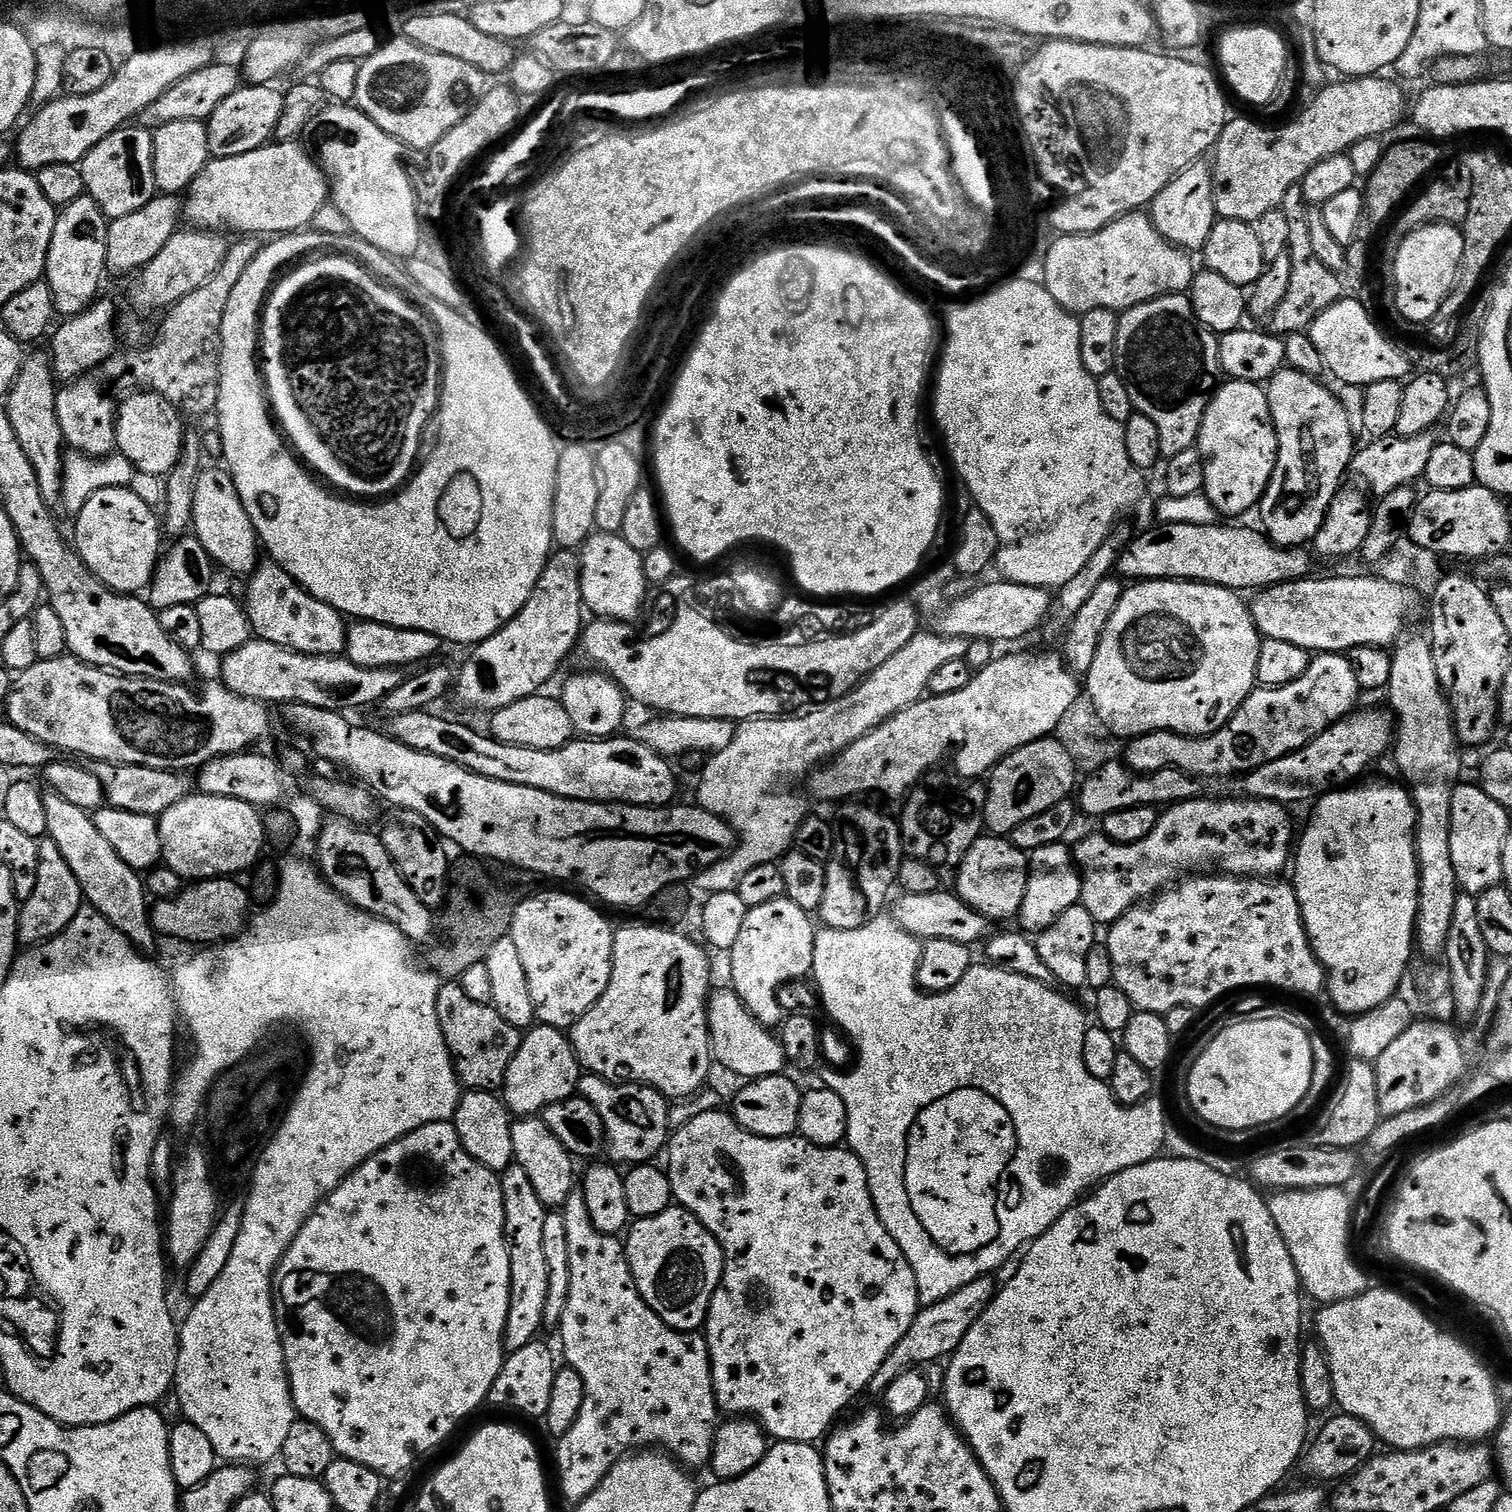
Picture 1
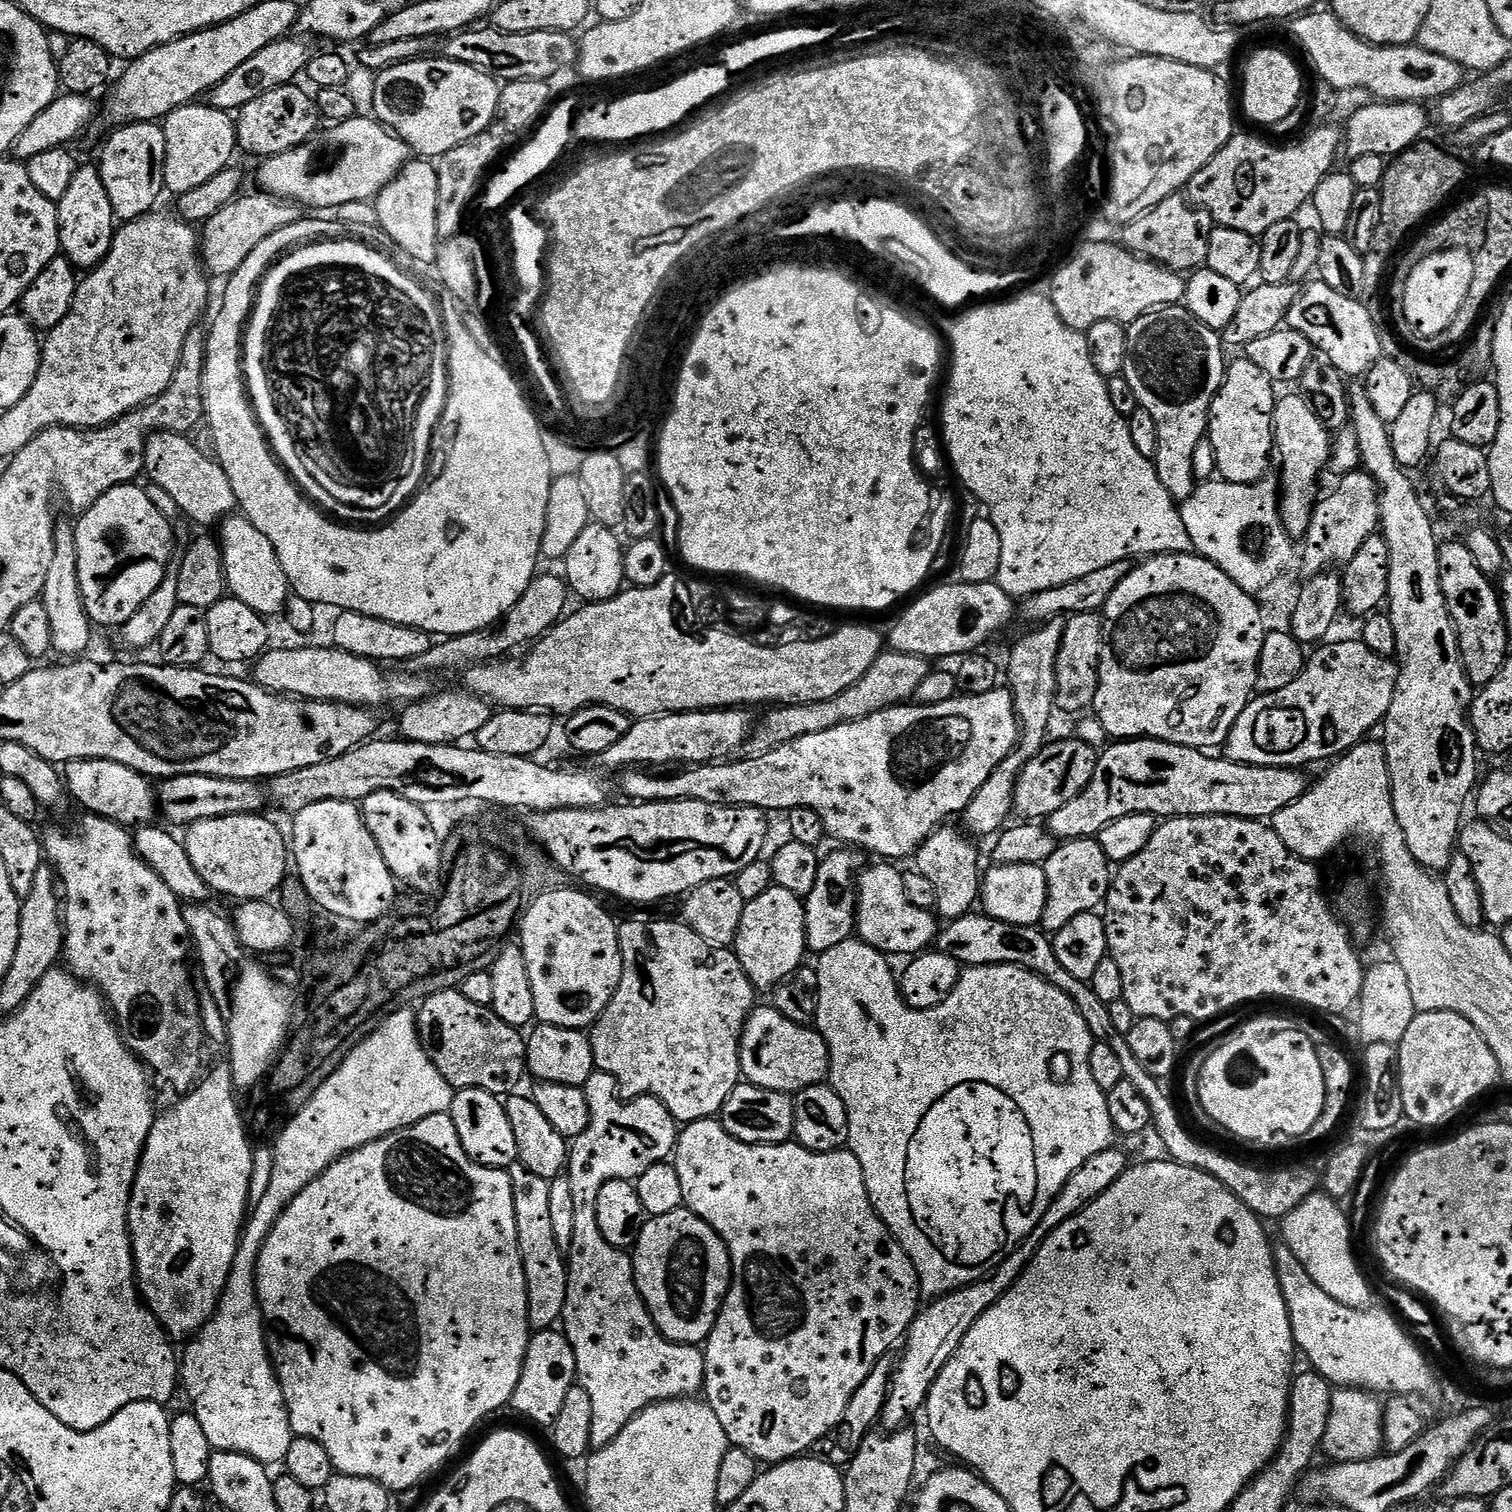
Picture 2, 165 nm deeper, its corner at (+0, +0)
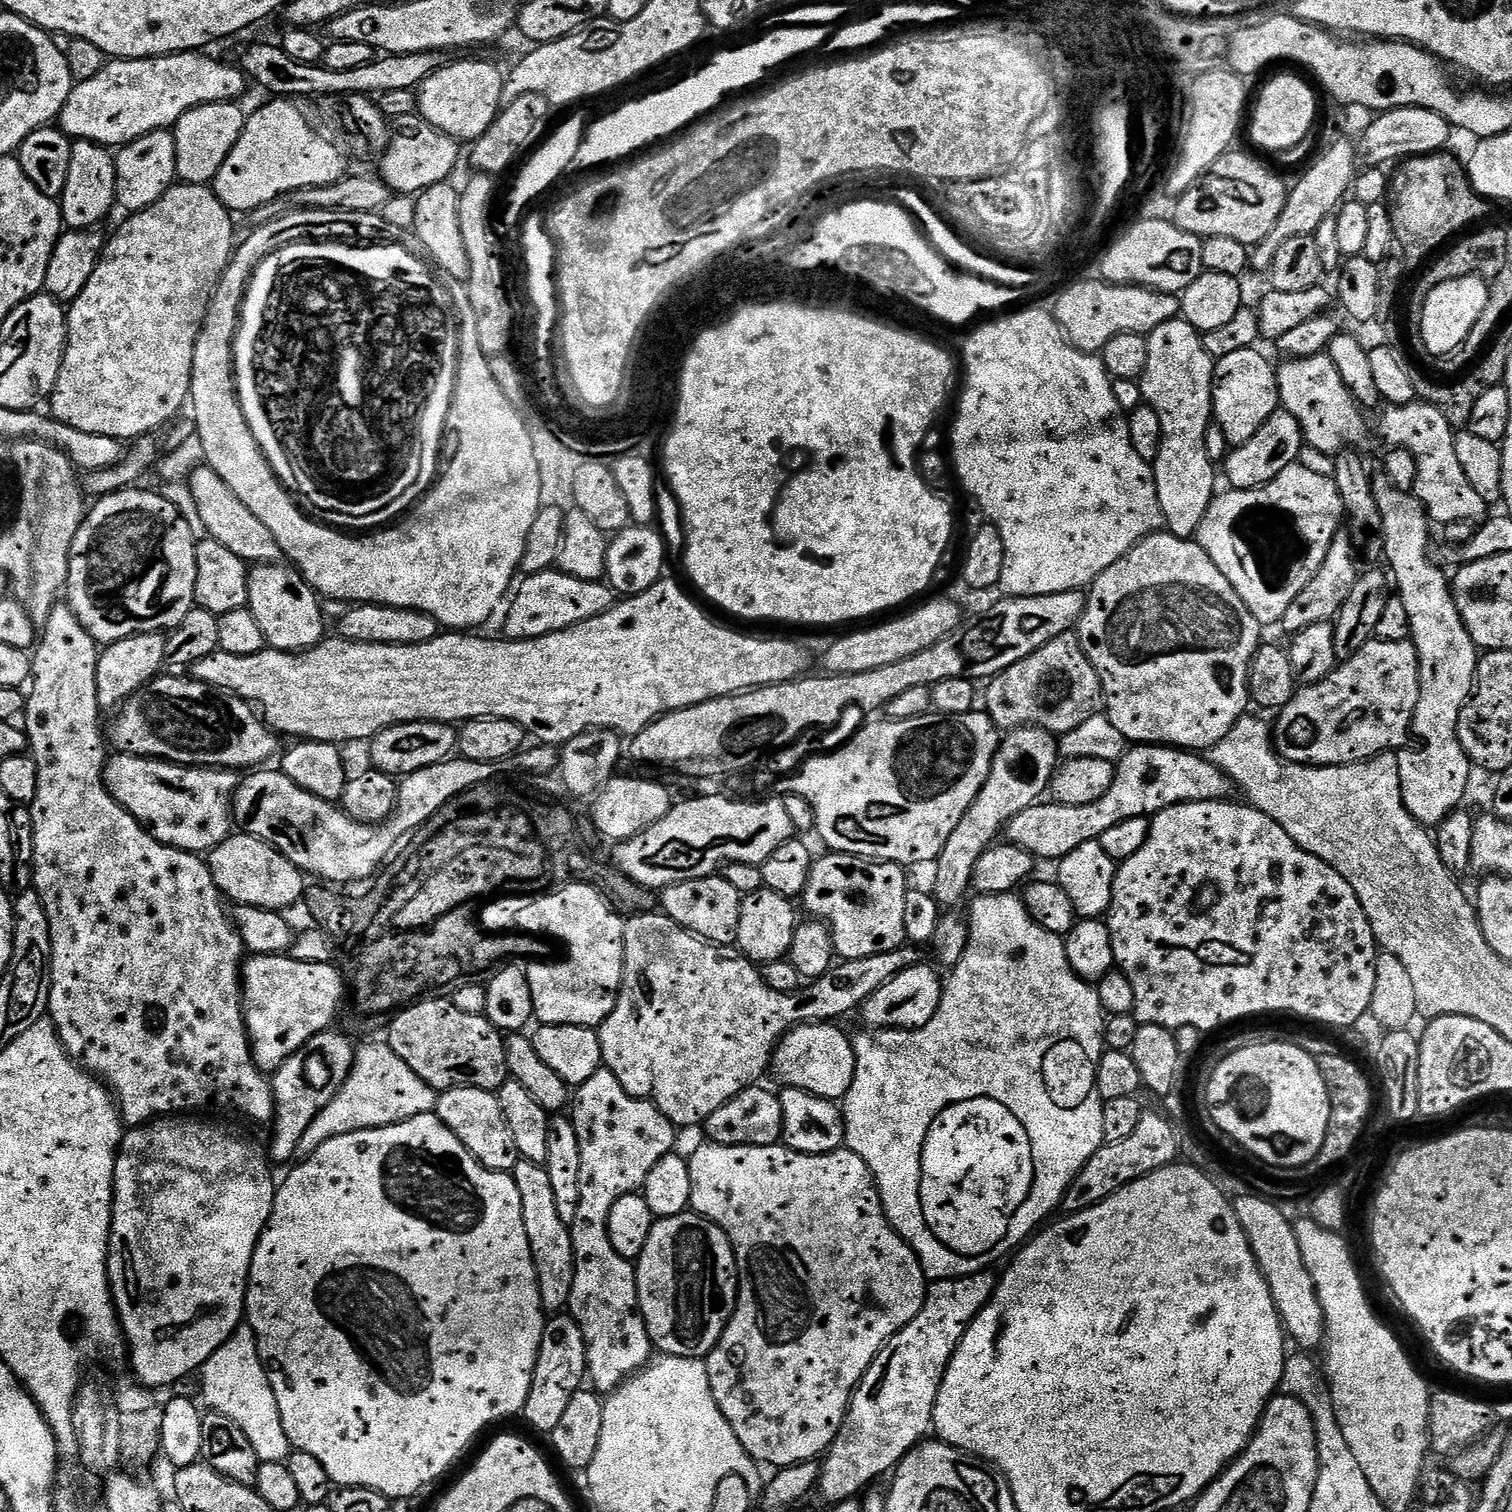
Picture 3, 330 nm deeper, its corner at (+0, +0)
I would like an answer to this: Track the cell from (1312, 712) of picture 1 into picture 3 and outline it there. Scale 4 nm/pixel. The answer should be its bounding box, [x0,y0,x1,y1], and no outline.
[1274,639,1420,766]

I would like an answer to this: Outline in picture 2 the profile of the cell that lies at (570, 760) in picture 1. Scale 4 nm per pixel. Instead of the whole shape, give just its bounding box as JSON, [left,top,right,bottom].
[619,686,1020,862]

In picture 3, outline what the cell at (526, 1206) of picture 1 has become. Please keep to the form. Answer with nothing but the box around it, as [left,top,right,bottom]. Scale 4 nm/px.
[511,1158,574,1314]

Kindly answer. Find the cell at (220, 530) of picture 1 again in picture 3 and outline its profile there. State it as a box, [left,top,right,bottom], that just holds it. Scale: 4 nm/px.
[248,563,325,652]

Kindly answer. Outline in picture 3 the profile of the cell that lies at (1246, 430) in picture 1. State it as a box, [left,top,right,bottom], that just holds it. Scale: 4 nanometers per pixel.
[1212,347,1281,446]

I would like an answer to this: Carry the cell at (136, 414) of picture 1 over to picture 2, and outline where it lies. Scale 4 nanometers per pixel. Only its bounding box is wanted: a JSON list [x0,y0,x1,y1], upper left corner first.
[144,432,237,525]

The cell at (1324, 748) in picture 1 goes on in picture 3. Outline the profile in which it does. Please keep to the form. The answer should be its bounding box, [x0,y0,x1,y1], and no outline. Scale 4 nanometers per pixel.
[1006,744,1234,862]

